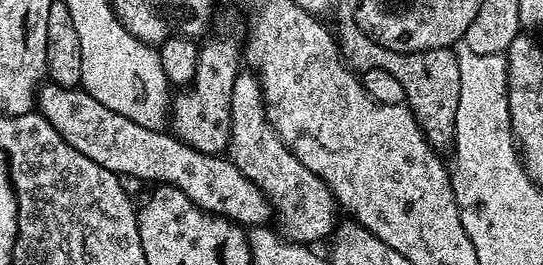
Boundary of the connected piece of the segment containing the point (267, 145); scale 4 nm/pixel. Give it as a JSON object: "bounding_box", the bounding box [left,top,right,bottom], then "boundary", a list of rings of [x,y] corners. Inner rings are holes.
{"bounding_box":[227,73,339,244],"boundary":[[[238,73],[231,92],[231,136],[227,157],[235,164],[235,168],[239,168],[239,172],[243,172],[243,176],[250,178],[269,197],[275,222],[277,218],[278,224],[281,225],[280,233],[288,241],[298,244],[317,244],[313,242],[321,242],[324,238],[326,241],[339,222],[337,200],[333,197],[327,183],[318,174],[311,172],[311,168],[303,165],[285,145],[285,141],[277,135],[275,128],[269,123],[268,116],[265,115],[265,97],[261,95],[261,82],[256,73],[248,73]]]}

